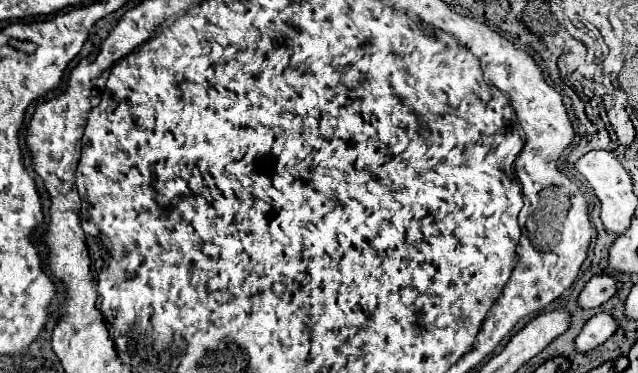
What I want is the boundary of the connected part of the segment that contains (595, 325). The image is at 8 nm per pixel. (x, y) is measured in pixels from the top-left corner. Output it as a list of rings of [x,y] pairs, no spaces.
[[[598,312],[584,324],[582,332],[578,334],[576,350],[586,354],[596,346],[604,344],[616,330],[618,330],[618,320],[608,312]]]

